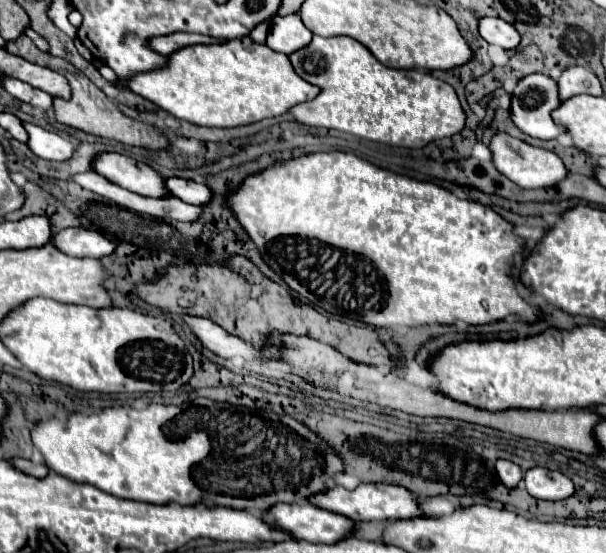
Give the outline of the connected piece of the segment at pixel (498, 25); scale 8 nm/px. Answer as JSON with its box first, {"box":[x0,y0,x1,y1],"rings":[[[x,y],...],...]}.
{"box":[478,17,520,49],"rings":[[[482,17],[478,21],[480,37],[492,45],[500,45],[502,49],[516,49],[520,43],[518,31],[500,17]]]}

